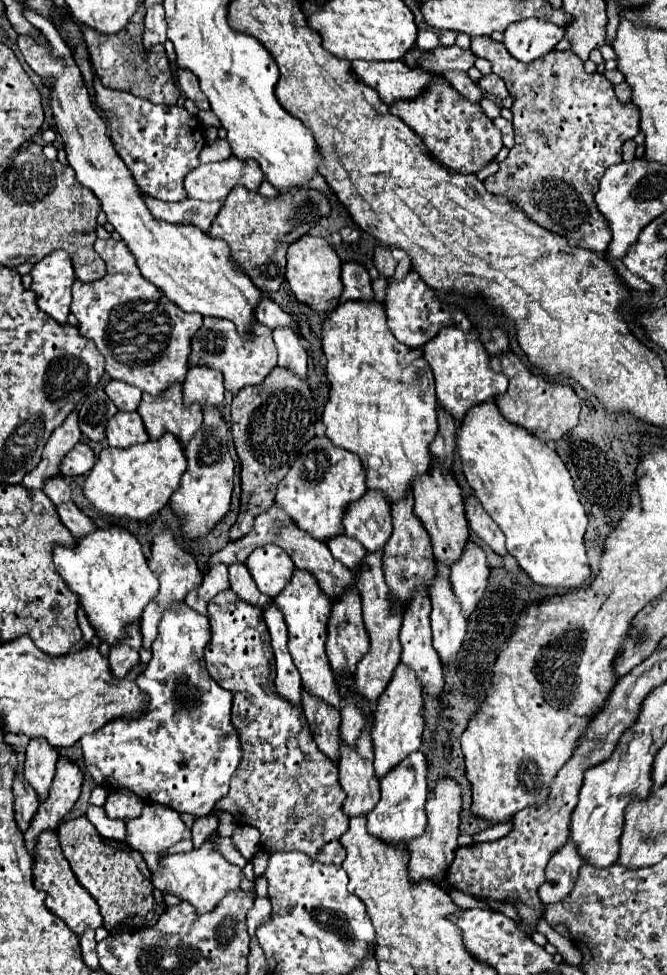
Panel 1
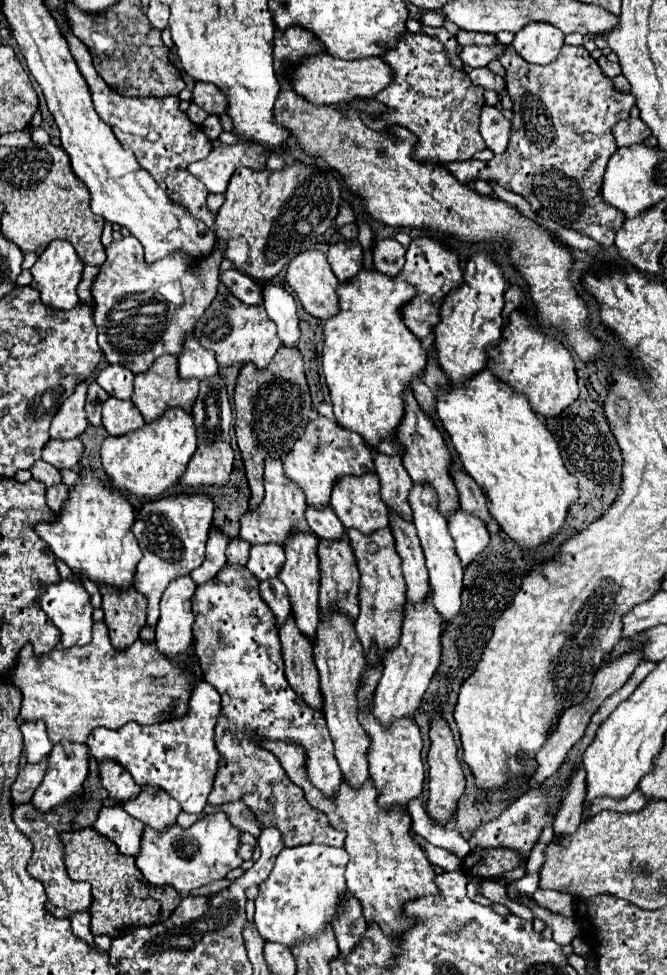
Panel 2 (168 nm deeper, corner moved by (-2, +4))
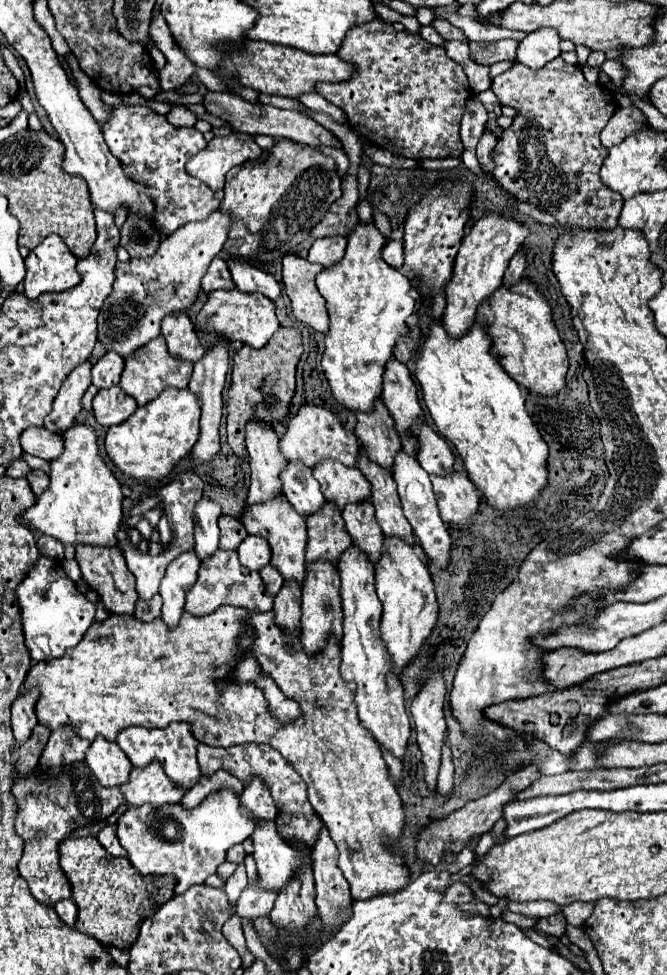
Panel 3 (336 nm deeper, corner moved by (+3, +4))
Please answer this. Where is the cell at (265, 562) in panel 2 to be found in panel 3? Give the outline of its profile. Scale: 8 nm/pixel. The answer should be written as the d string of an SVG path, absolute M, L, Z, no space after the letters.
M247 536L241 546L237 548L239 560L243 566L247 566L249 570L261 570L265 564L269 564L271 560L271 552L269 552L269 544L263 536Z

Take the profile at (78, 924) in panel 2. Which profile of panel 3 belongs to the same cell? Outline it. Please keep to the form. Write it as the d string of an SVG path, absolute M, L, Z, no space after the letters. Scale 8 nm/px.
M67 898L67 900L59 900L53 908L55 908L55 912L59 914L59 918L61 918L67 926L75 926L77 906L73 904L73 900L71 900L71 898Z

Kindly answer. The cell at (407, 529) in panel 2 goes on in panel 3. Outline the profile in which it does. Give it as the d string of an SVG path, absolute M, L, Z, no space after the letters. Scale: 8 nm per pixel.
M359 448L357 456L357 468L363 472L363 476L371 484L371 502L375 506L375 516L379 526L383 528L383 534L395 534L407 540L411 546L415 546L413 530L409 528L409 522L403 516L403 508L397 496L397 486L393 484L393 476L387 468L381 468L379 464L371 462L363 448Z

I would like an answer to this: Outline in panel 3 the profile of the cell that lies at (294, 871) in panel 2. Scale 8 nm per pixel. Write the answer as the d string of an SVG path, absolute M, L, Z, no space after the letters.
M257 822L255 830L253 830L253 834L249 838L253 840L253 858L257 862L257 872L259 872L259 878L263 882L263 886L279 892L293 878L297 868L301 866L301 854L297 850L293 850L279 836L275 822Z

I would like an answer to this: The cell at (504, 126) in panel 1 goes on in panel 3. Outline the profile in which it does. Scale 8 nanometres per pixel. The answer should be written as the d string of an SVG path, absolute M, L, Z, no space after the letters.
M483 132L479 144L477 144L477 160L481 166L487 166L491 162L491 152L495 148L495 136L491 132Z

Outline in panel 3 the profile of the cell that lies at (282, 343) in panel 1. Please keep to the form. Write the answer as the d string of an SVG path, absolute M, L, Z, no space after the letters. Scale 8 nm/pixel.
M227 260L227 268L231 272L233 284L241 292L261 292L261 294L269 296L271 300L279 298L281 290L279 290L279 284L273 274L267 274L245 260Z

